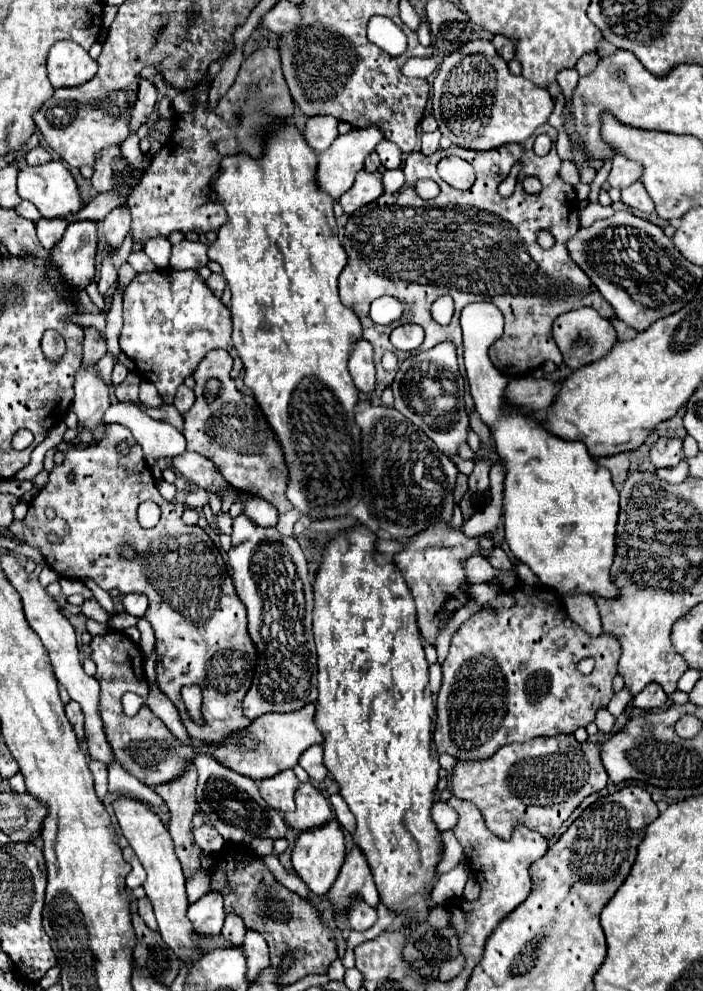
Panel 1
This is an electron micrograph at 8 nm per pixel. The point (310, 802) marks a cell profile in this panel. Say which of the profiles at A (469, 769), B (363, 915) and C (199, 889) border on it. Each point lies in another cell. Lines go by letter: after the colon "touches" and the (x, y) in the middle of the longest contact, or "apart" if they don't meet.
A: apart
B: apart
C: apart

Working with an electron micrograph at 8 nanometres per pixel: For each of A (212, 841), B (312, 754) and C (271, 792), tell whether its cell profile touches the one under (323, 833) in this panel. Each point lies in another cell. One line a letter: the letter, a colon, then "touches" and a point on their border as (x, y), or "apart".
A: apart
B: apart
C: apart

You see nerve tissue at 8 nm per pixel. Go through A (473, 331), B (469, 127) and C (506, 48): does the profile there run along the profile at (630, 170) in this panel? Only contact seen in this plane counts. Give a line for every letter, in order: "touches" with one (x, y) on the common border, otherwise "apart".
A: apart
B: apart
C: apart

